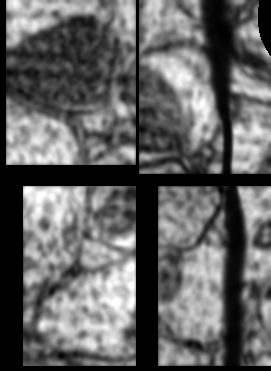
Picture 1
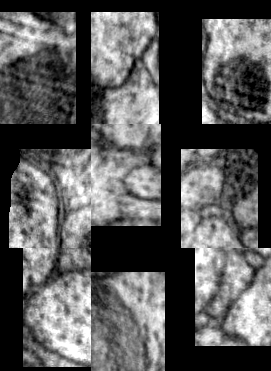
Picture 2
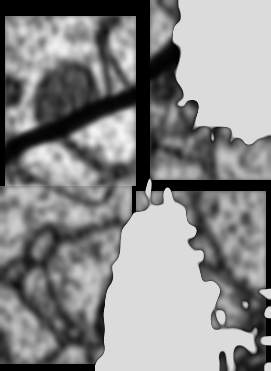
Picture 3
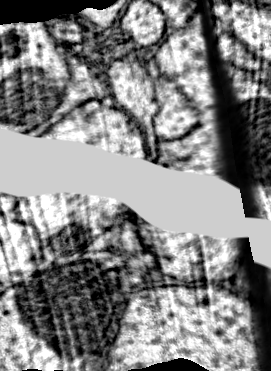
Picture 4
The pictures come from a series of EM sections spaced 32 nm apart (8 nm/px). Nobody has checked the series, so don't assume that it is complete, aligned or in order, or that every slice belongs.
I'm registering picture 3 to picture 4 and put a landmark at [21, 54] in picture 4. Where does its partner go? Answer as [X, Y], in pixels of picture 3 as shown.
[18, 102]

